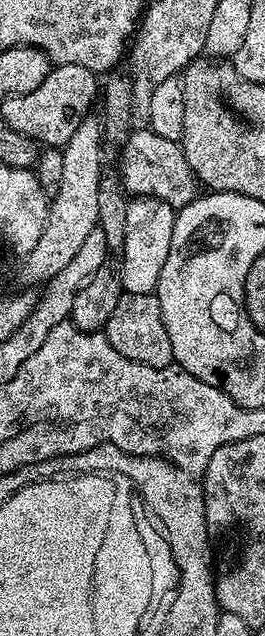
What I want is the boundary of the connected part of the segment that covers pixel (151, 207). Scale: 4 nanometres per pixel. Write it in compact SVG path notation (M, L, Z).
M136 196L130 200L128 210L122 213L122 261L116 264L123 292L148 294L157 289L160 270L164 270L164 262L168 258L168 246L172 246L175 215L176 209L168 206L168 202L160 202L151 196Z

